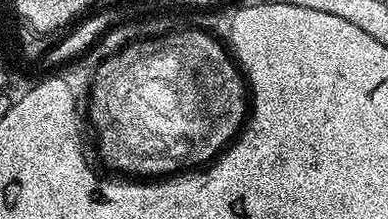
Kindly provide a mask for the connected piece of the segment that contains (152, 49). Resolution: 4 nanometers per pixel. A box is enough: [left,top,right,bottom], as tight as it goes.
[86,28,246,176]

